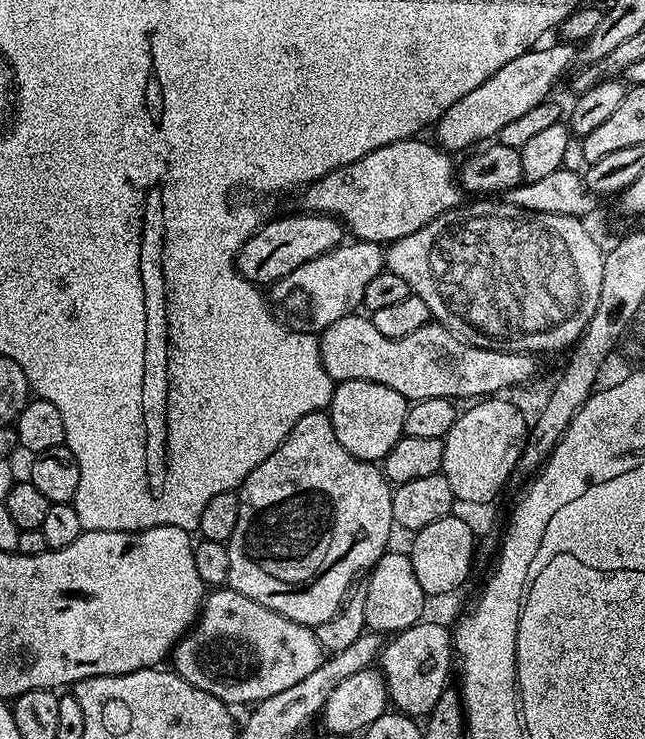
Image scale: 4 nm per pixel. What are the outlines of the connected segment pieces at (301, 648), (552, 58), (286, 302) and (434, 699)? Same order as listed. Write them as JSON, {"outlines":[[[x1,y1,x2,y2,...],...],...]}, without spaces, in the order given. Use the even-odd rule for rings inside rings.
{"outlines":[[[225,586,205,595,196,623,170,653,170,668,179,679,214,694,224,704,252,706,302,682,325,658,313,629]],[[545,43,543,46,531,48,526,54,518,54,518,58,506,62,502,70,490,74,490,78,486,78,482,86,477,86,475,90,470,90,470,94,458,98,458,102,454,102,454,106,450,106,450,110,446,110,446,114,442,114,442,118,434,125,439,147,449,154,457,154,456,152,463,153,481,142,491,141,499,137,502,126,515,122,521,114,527,114,529,110,534,110,534,106,549,99,553,95,552,87,564,75,569,75,568,67,572,63,575,65,578,60,575,43,557,43]],[[357,239,342,243,326,254,318,254,318,258,302,262,298,270,290,270,290,274,271,285,271,307,277,317,295,332,324,332,338,322,338,318,353,315,363,305,366,285,385,271,384,254,381,245]],[[425,619,406,630,395,633,383,645,378,657,378,668,388,687,388,699,404,715,426,718,438,706,444,689,449,687,448,675,454,672,454,645,452,632,444,624]]]}

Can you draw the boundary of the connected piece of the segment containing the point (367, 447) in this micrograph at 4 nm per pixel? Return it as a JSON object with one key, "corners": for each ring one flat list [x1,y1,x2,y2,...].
{"corners":[[341,380,333,387,332,403,328,405,326,411,328,417,332,419,334,434,338,434,338,442,354,454,354,458,359,460,371,460,373,462,383,461,386,454,404,435,404,423,406,422,406,410,410,401,398,390,390,390,390,386,382,386,378,382,366,382,365,380]]}

